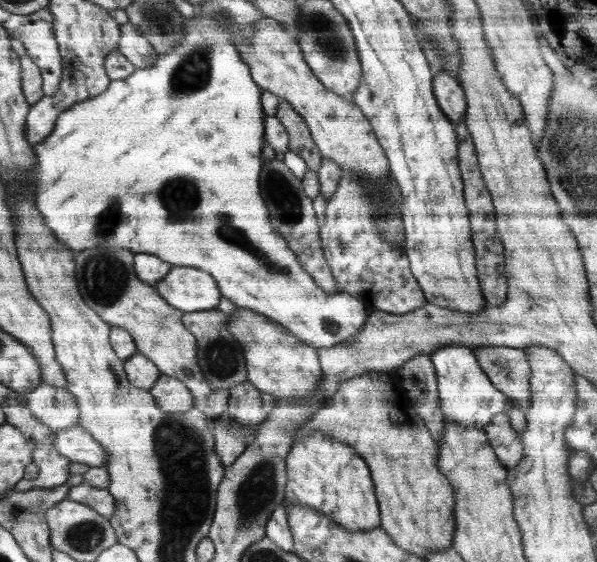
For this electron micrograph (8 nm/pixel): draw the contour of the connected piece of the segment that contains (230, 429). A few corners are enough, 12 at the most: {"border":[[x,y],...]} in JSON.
{"border":[[226,411],[213,419],[214,449],[225,469],[246,449],[243,425]]}

